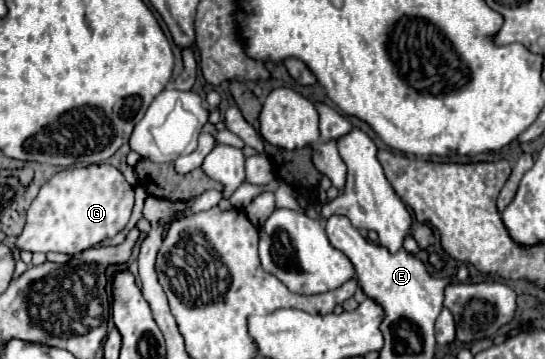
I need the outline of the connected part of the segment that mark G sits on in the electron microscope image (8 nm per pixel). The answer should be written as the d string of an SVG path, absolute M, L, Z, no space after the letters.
M88 165L82 169L66 169L42 185L38 197L28 209L28 221L22 235L16 239L18 251L58 251L82 253L106 237L122 231L134 207L134 187L124 175L108 165Z

